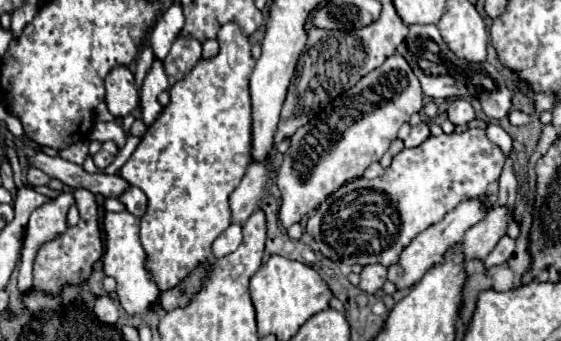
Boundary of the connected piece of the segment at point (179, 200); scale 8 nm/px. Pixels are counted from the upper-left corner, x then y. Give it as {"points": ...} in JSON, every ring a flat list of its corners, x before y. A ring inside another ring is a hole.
{"points":[[226,23,218,31,220,53,214,59,200,59,198,65,170,87,170,105,164,107,162,115,148,127,140,145,122,165,120,175,140,187,148,197,148,209,140,219,140,241,146,251,146,269,160,293,180,285,200,263,212,257,214,239,230,225,230,203,228,197,240,183,250,165,250,91,248,81,254,69,250,55,250,41,244,37,236,23]]}

